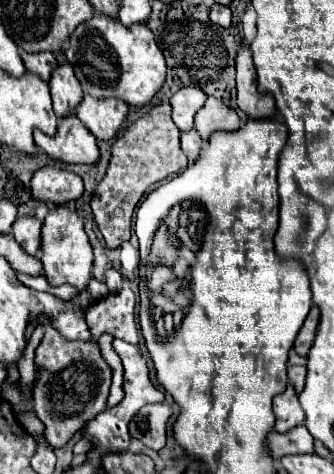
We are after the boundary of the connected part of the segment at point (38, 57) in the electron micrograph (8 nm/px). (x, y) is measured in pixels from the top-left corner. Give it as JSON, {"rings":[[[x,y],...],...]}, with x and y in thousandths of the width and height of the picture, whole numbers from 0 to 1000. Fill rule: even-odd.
{"rings":[[[69,110],[63,118],[75,131],[75,143],[117,156],[129,169],[147,169],[153,148],[171,139],[159,110]]]}

